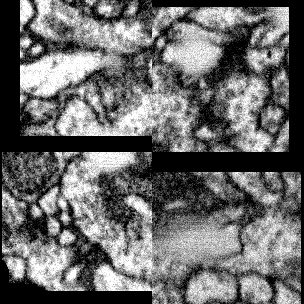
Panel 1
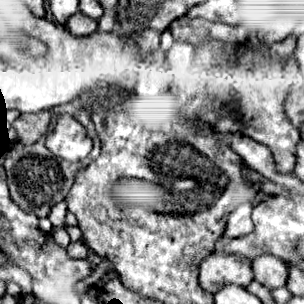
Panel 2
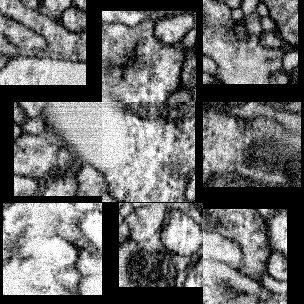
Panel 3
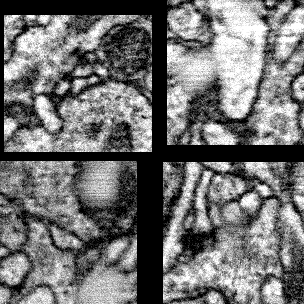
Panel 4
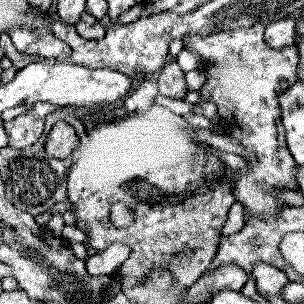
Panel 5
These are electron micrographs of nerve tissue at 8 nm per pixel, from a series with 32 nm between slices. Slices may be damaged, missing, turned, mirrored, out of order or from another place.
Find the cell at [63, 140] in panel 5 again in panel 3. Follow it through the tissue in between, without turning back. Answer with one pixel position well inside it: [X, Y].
[183, 237]

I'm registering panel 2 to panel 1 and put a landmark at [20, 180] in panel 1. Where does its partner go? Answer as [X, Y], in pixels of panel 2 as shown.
[28, 194]

